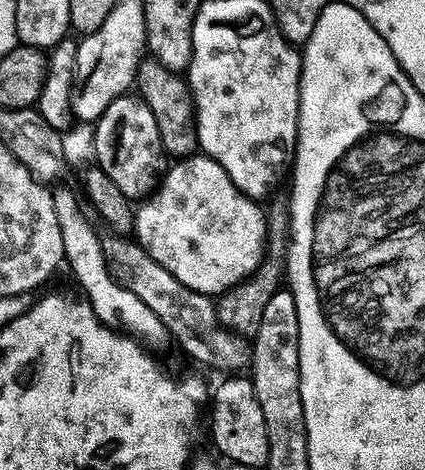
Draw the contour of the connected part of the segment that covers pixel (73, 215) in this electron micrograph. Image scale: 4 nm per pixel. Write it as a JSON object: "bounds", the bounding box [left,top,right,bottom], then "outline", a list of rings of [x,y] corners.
{"bounds":[53,190,166,340],"outline":[[[55,190],[53,196],[56,217],[60,221],[60,233],[64,236],[65,266],[70,266],[75,281],[82,286],[81,294],[90,302],[102,323],[107,323],[113,328],[125,329],[143,340],[163,338],[166,335],[166,327],[160,321],[160,317],[156,317],[156,313],[152,313],[152,309],[148,309],[148,305],[144,305],[144,301],[140,301],[136,293],[124,289],[110,275],[99,232],[94,232],[93,227],[84,219],[82,209],[73,193]]]}

